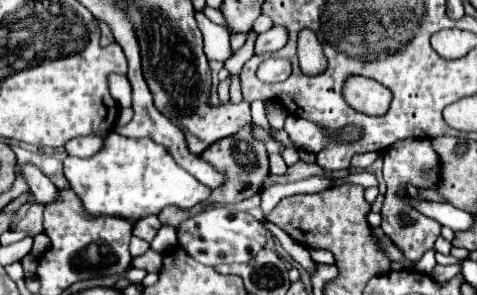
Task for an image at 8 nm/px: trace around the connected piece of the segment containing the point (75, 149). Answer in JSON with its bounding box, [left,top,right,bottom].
[65,135,103,158]

